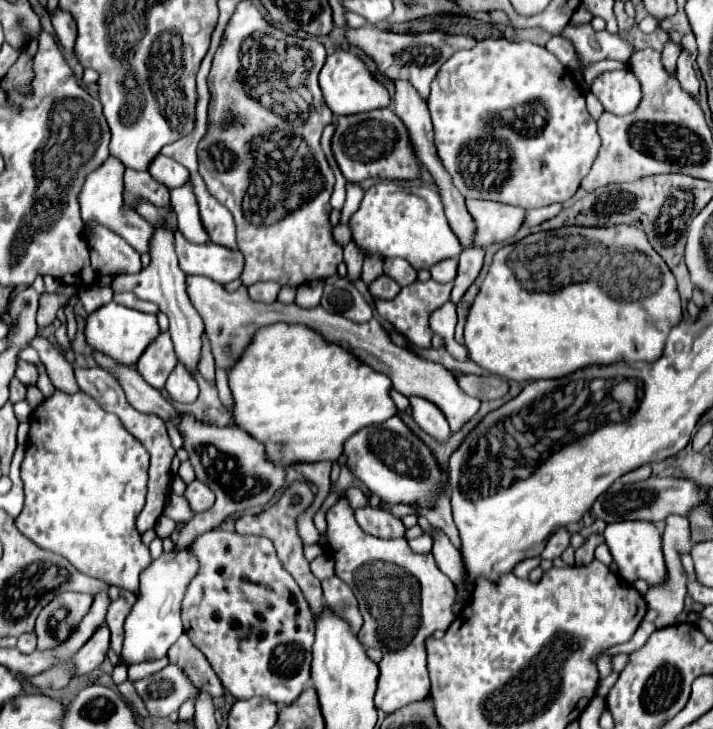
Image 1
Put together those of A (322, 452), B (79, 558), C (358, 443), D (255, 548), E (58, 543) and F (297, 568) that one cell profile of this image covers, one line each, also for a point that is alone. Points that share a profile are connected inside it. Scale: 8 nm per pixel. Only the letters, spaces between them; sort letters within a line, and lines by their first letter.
A
B E
C
D
F

